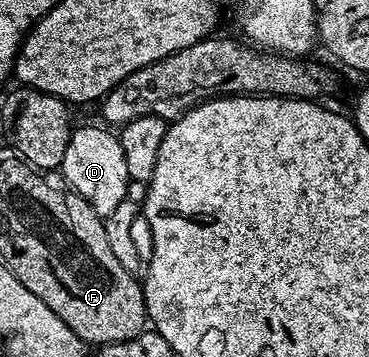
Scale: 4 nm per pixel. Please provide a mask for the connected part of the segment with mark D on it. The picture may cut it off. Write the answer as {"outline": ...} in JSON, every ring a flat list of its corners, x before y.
{"outline":[[76,126,72,130,69,145,65,145,61,174,68,187,90,205,92,216,105,217,128,198,127,187,129,188,131,178,125,165,125,153,121,150,118,134,106,126,98,126]]}

